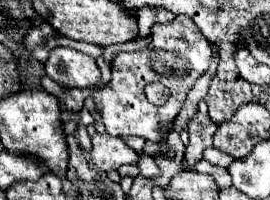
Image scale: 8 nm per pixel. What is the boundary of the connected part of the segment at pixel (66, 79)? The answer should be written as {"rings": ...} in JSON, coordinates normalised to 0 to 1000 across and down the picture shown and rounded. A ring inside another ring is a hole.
{"rings":[[[196,240],[181,270],[181,330],[167,310],[167,360],[189,400],[226,420],[233,440],[330,440],[330,430],[374,420],[374,360],[367,360],[352,300],[322,270],[300,270],[263,240]]]}

